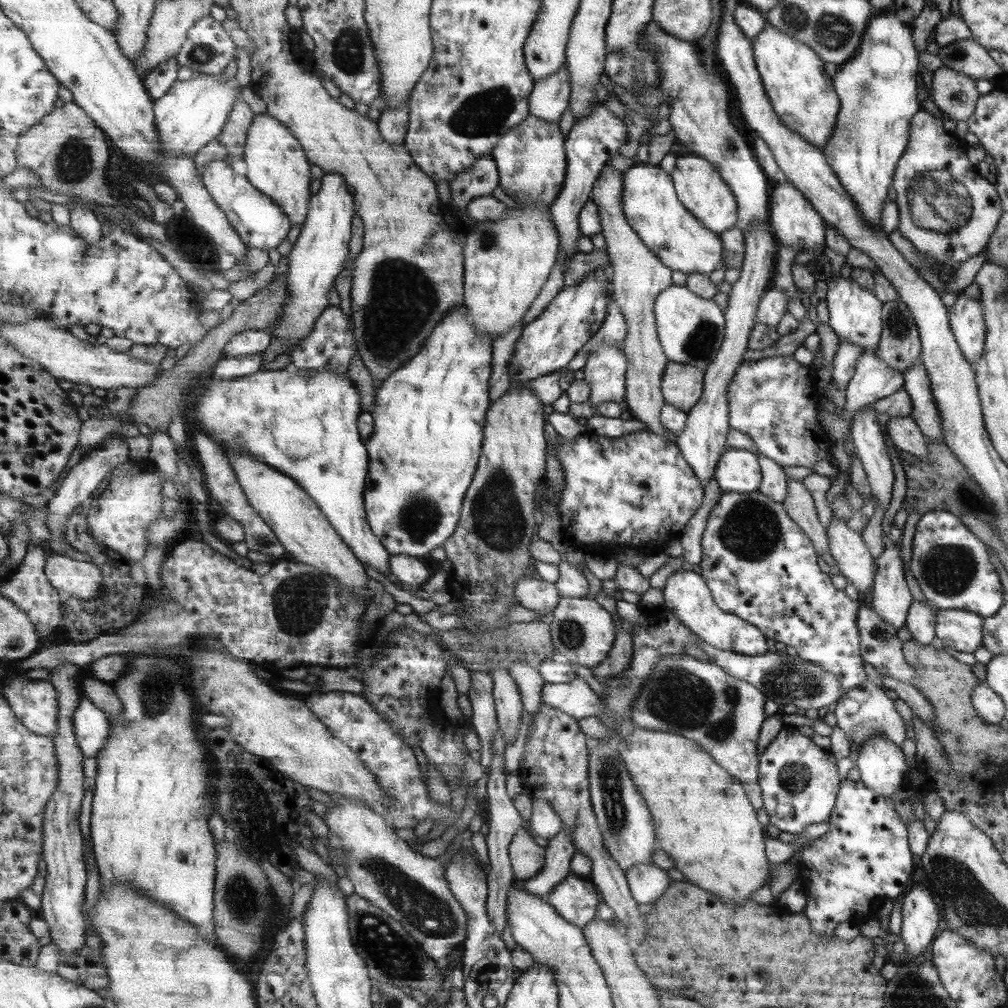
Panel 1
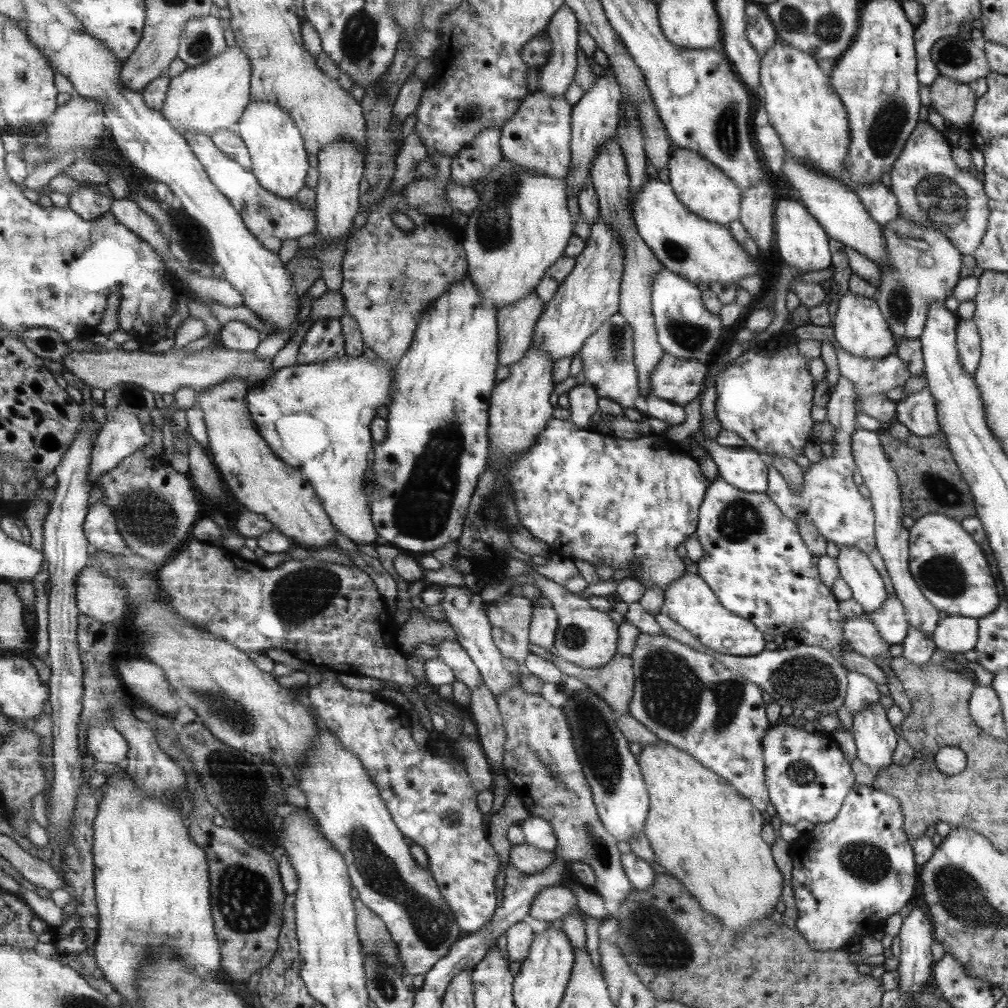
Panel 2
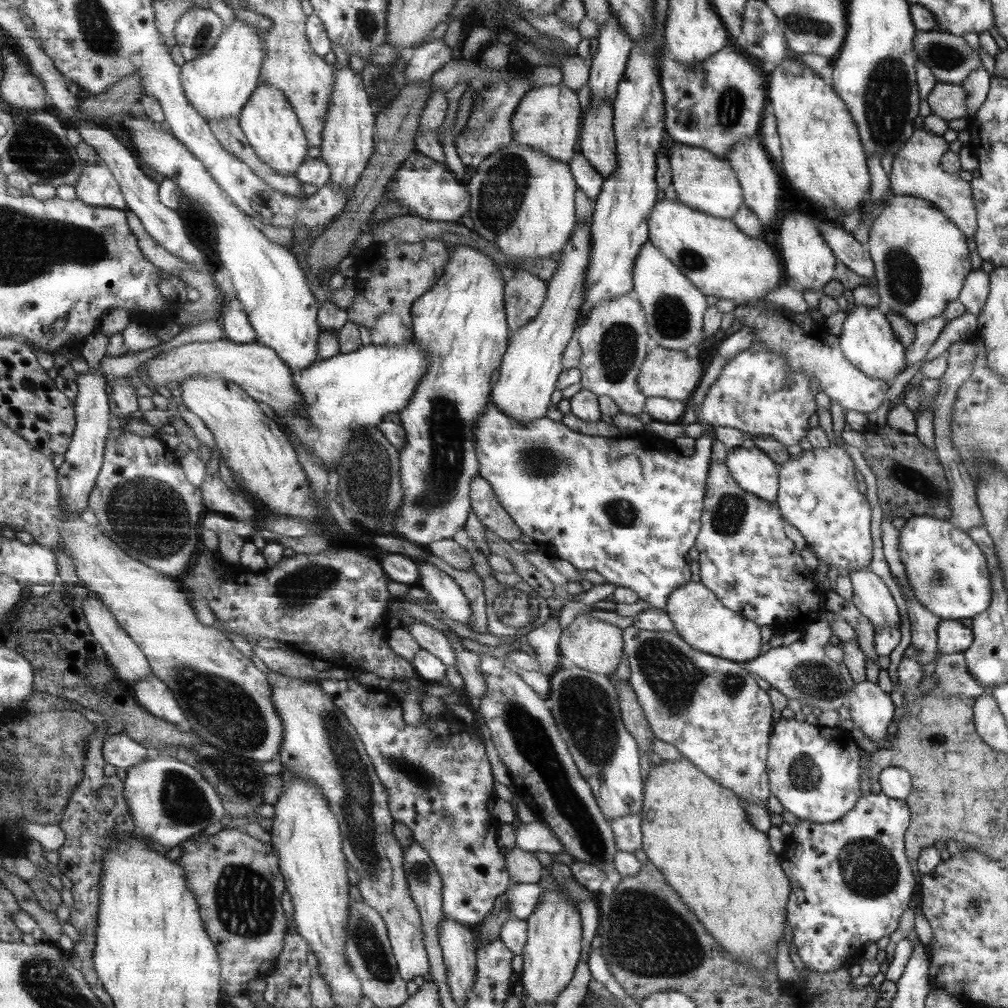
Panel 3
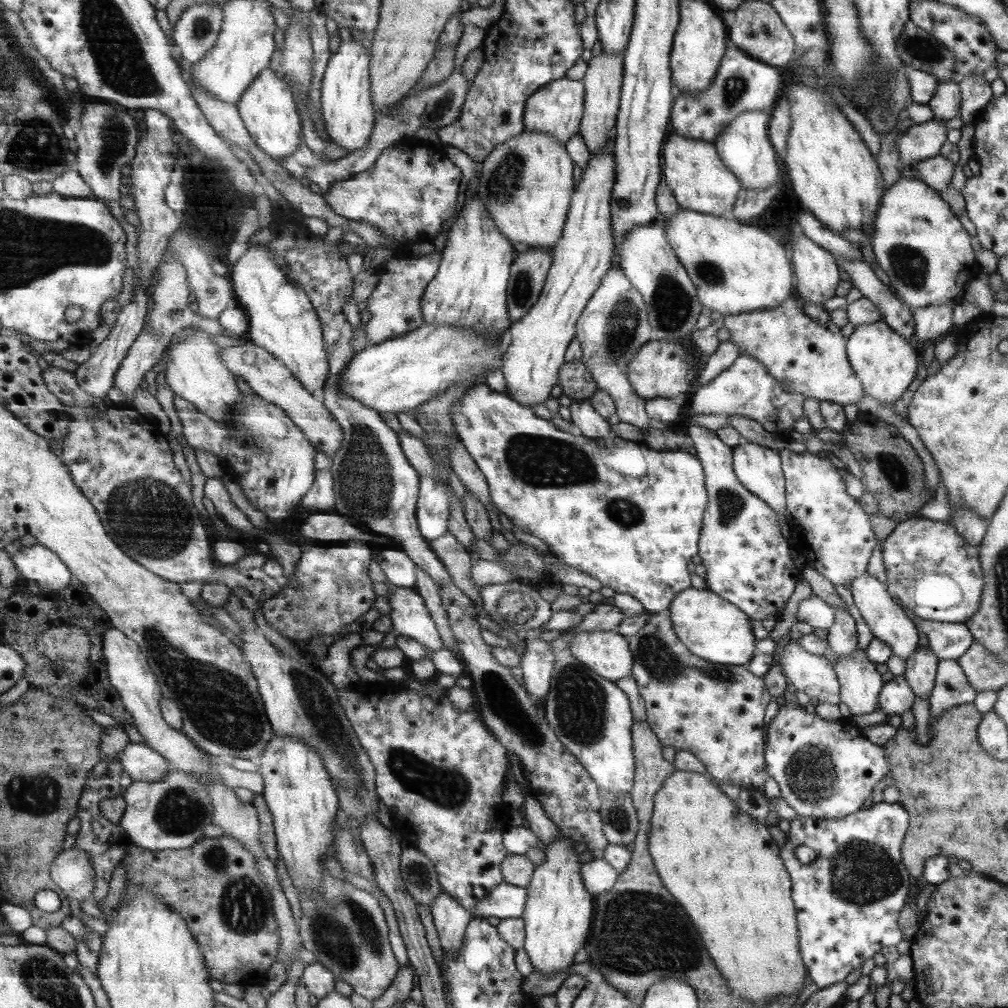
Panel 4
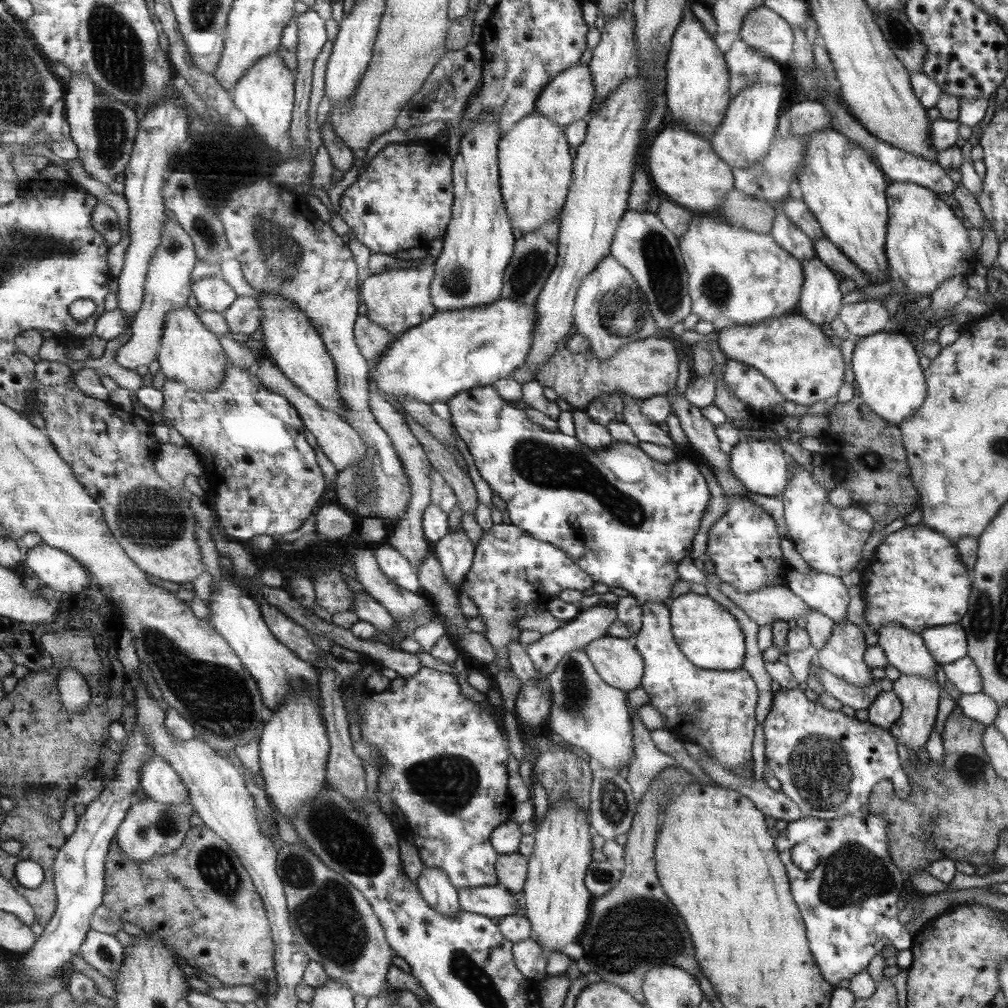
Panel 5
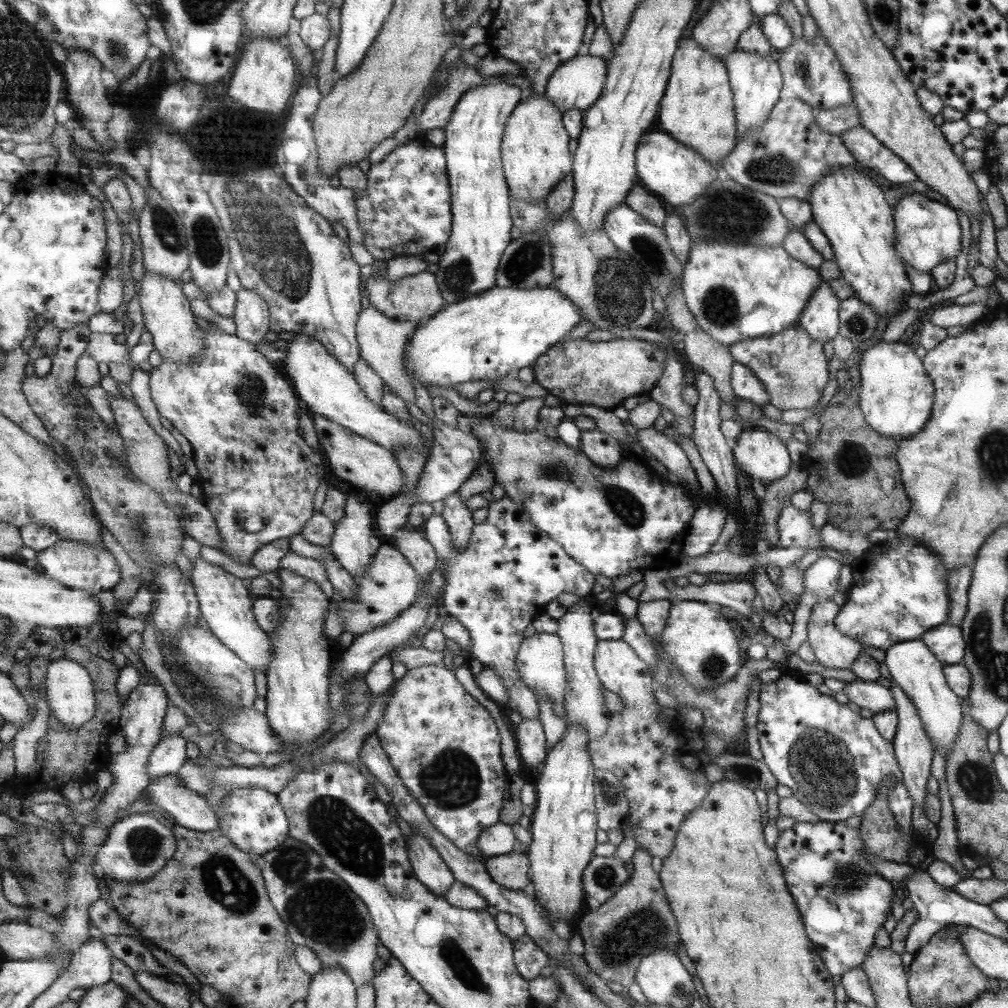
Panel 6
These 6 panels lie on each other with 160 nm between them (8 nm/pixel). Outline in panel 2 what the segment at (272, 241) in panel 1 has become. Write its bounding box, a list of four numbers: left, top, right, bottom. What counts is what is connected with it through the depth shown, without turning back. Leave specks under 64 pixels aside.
[185,132,317,243]

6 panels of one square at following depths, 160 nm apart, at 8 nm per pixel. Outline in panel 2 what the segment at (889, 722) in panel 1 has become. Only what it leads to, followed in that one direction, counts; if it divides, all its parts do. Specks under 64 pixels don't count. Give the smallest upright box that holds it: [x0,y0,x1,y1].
[842,671,879,717]

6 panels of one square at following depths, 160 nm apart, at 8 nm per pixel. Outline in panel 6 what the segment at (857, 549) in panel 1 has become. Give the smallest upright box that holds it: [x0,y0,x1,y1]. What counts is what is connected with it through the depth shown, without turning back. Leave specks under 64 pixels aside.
[883,639,965,755]

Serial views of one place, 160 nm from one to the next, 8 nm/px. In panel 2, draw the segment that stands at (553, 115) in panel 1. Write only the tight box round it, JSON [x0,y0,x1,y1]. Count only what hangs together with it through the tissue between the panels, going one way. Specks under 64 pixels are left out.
[535,6,579,96]

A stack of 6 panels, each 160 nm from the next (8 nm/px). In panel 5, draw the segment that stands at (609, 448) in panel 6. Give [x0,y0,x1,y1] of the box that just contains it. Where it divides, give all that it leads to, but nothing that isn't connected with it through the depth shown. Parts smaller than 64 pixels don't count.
[572,409,612,450]

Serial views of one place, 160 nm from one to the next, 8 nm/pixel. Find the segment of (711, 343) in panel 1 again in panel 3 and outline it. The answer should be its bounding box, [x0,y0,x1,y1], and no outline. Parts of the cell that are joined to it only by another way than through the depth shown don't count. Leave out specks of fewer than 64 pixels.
[631,242,708,352]

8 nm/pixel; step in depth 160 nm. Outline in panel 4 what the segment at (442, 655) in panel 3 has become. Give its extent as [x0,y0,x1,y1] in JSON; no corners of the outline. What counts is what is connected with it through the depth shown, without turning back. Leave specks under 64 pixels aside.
[379,581,442,651]

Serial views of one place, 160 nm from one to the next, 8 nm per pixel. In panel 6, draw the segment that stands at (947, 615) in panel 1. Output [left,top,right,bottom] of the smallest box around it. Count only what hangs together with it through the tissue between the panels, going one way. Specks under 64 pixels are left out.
[920,623,967,665]

